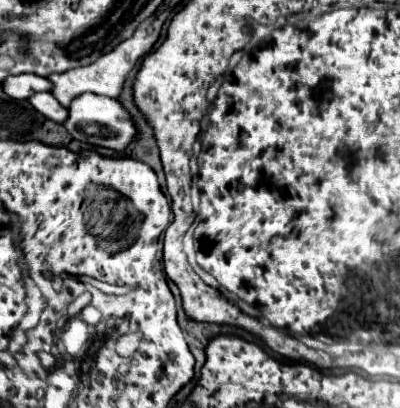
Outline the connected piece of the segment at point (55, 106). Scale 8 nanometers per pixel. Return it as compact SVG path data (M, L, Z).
M46 91L28 97L28 103L30 103L40 115L44 115L46 119L52 119L52 121L56 121L56 123L62 123L62 121L68 117L68 109L62 107L56 99L52 99L52 95L48 95Z

